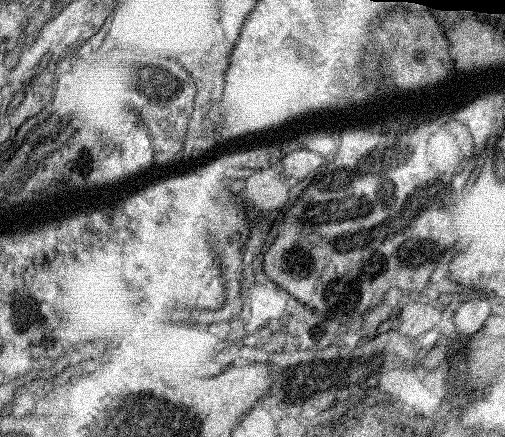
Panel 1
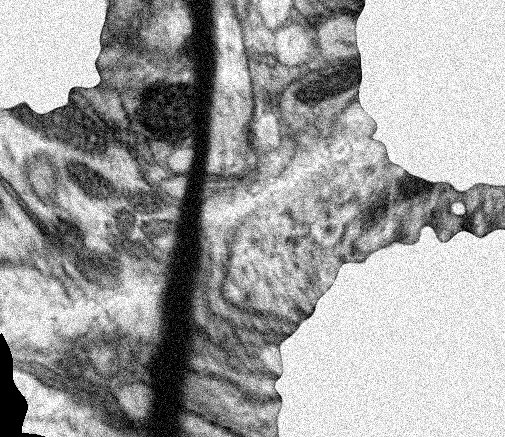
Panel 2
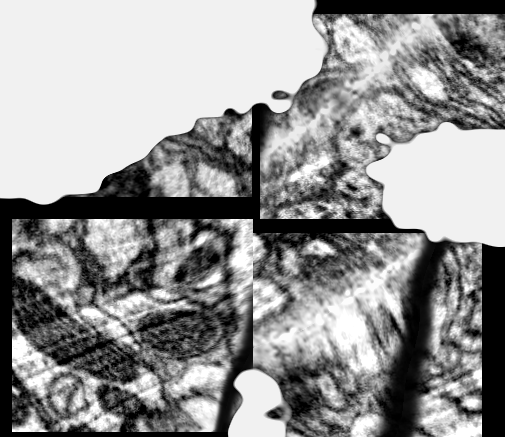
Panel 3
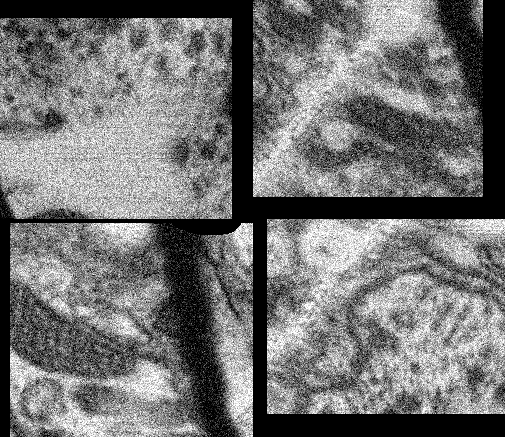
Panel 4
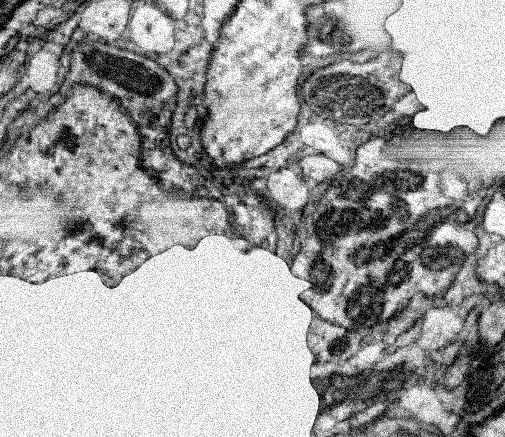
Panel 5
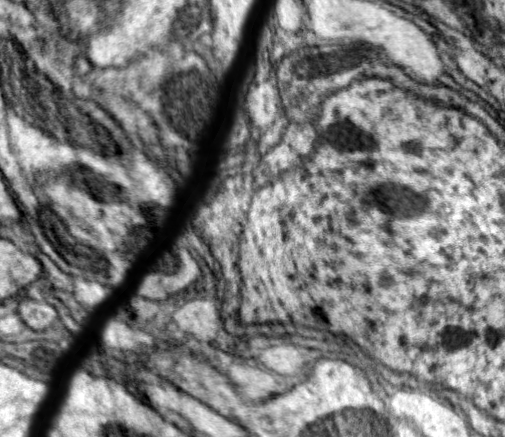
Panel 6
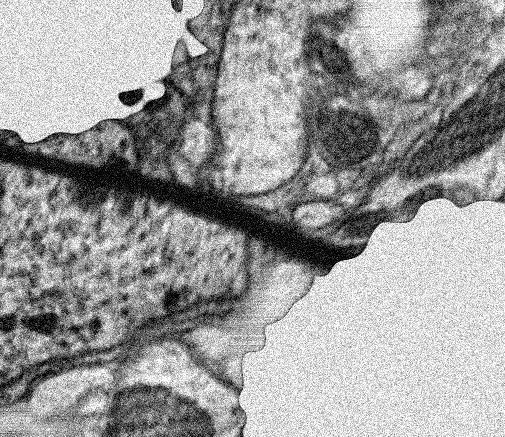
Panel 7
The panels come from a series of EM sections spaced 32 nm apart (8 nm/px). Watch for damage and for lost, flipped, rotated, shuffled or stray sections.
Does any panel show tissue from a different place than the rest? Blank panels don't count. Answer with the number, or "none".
none

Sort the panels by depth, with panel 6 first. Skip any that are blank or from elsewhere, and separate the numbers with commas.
6, 7, 2, 4, 3, 5, 1

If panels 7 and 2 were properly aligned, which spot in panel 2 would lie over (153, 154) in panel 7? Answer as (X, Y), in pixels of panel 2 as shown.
(308, 145)

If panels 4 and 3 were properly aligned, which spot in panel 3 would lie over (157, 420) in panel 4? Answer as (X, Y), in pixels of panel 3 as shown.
(152, 426)

